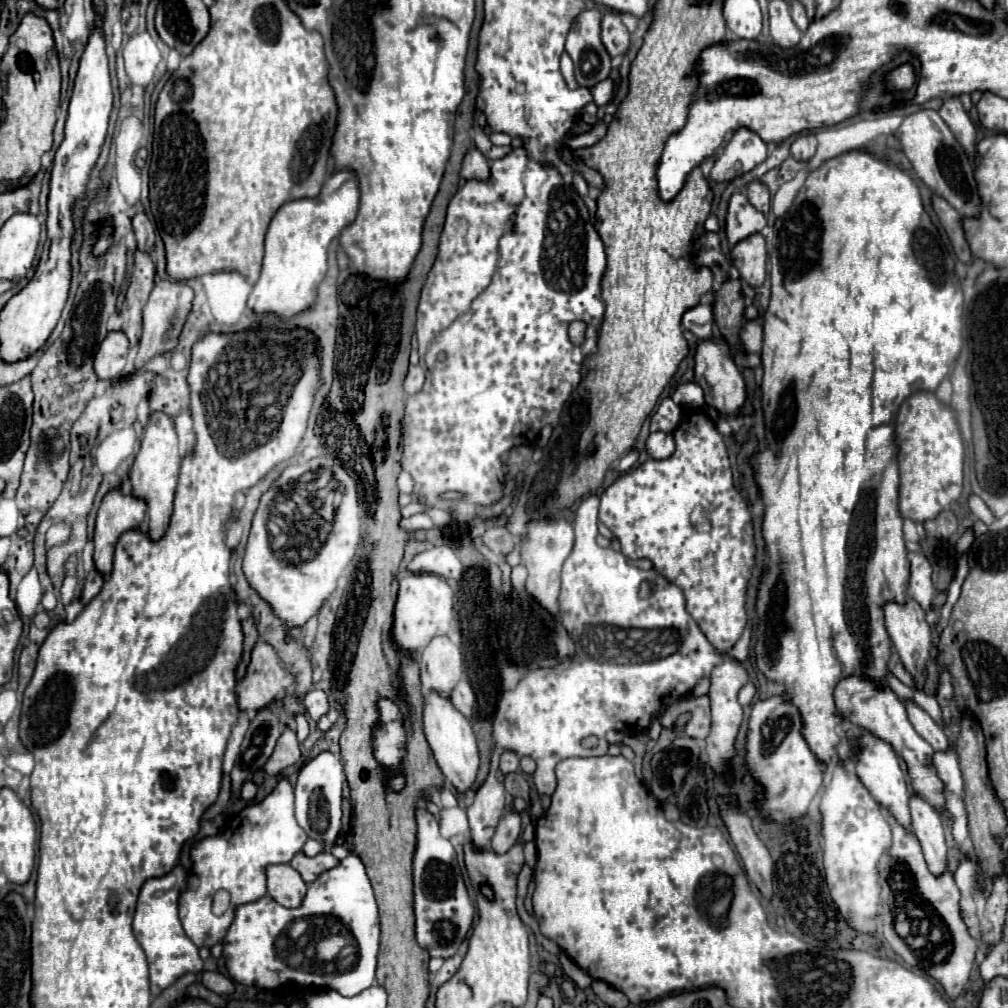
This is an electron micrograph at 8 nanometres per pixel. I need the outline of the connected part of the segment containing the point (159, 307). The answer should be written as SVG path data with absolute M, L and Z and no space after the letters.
M158 280L156 282L156 286L150 294L150 300L144 306L144 332L140 338L136 368L144 368L154 356L164 354L176 346L182 324L192 308L192 300L194 300L194 290L188 284L174 282L174 280Z

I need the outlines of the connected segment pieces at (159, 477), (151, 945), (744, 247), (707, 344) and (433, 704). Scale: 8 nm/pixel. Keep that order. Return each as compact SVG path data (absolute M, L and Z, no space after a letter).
M152 412L142 446L136 454L136 460L130 470L130 480L132 480L132 494L138 498L144 498L148 504L148 516L150 516L150 536L152 540L158 540L166 528L168 520L172 516L172 502L174 502L174 492L178 484L178 470L180 470L180 452L178 452L178 434L174 428L174 422L170 416L164 412Z
M178 864L168 876L146 880L146 884L140 890L134 914L134 934L148 958L152 996L158 996L164 988L168 988L168 984L176 982L186 972L202 972L204 962L198 956L198 946L186 936L178 918L178 898L188 888L188 876L190 872Z
M752 234L732 248L732 264L738 268L740 278L758 288L766 280L766 240L762 234Z
M704 340L698 344L696 348L696 382L702 386L704 390L704 400L708 406L712 406L714 410L718 410L724 416L736 416L740 406L746 400L746 384L742 374L738 372L734 360L732 360L732 352L728 348L726 342L714 342L714 340Z
M436 690L426 692L424 696L424 734L446 780L456 790L466 792L472 786L478 772L478 764L480 764L474 730L468 718L452 704L452 700L448 696L440 696Z

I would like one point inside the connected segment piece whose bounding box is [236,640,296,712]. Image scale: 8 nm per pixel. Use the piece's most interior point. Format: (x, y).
(265, 678)

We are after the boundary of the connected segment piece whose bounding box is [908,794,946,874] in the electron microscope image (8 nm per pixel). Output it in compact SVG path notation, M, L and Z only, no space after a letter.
M918 794L910 796L910 814L912 814L912 830L922 844L924 858L928 862L930 872L940 874L946 868L946 840L940 816L936 810Z

